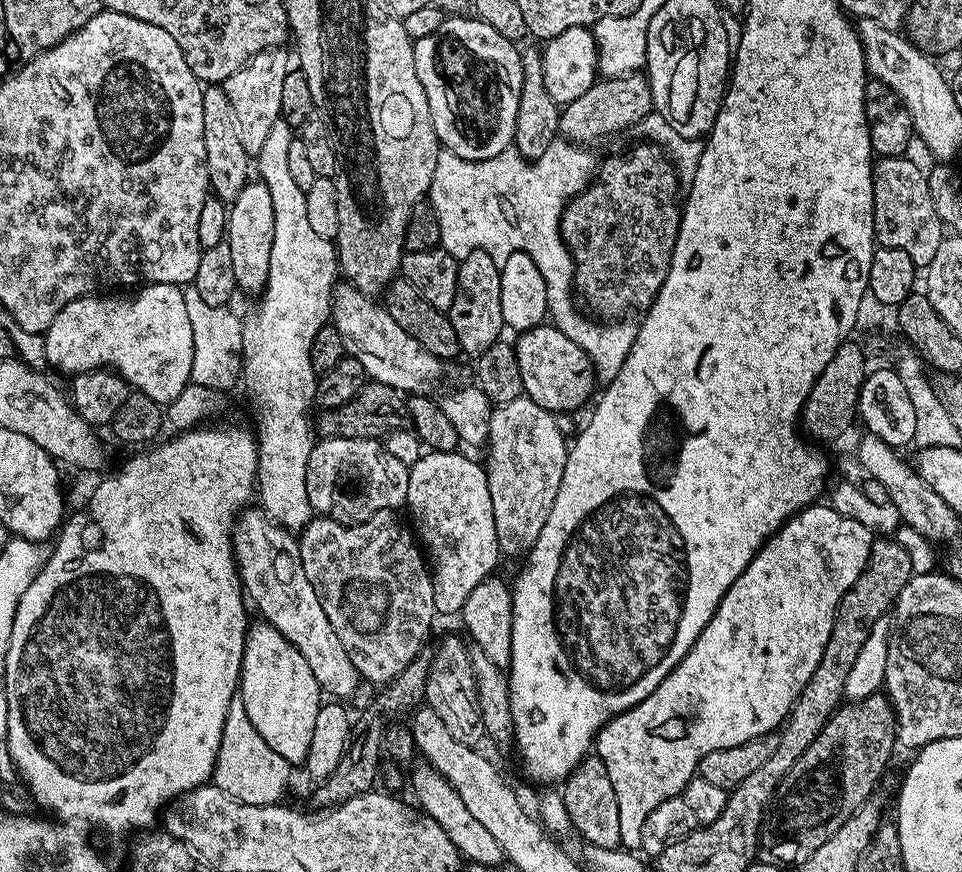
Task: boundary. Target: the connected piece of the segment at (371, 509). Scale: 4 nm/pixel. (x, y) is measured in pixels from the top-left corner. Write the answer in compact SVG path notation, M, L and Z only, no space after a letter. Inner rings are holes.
M320 438L315 441L310 450L310 462L306 462L306 494L310 498L310 506L313 513L320 516L332 517L340 520L343 524L356 524L368 520L371 516L380 510L387 508L396 510L408 499L408 470L409 467L404 465L398 459L394 458L393 454L387 452L385 445L380 440L355 440L354 438Z

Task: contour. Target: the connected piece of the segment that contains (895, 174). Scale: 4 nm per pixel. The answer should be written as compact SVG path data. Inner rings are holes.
M879 157L873 165L874 232L881 247L904 249L918 268L926 268L944 241L946 228L938 218L933 195L930 194L927 171L909 158Z

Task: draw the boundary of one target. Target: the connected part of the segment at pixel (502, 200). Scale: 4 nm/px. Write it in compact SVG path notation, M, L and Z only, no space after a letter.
M568 142L552 144L550 150L546 150L546 154L542 154L542 158L534 162L525 160L512 146L502 150L502 154L485 160L463 160L458 158L458 154L442 150L438 154L438 166L434 166L430 203L436 211L440 227L439 247L445 248L457 262L464 260L466 254L474 250L484 250L498 265L506 263L510 257L517 254L529 256L534 266L542 270L542 278L546 282L548 316L551 323L555 324L558 330L562 330L562 334L566 334L570 342L578 342L578 346L586 350L596 368L597 381L606 386L616 377L618 370L622 370L622 362L626 362L626 354L630 354L630 346L634 346L637 325L631 324L631 319L628 318L601 322L582 311L574 295L576 266L560 233L560 219L565 206L592 183L597 171L598 160L595 160L588 150L581 150Z

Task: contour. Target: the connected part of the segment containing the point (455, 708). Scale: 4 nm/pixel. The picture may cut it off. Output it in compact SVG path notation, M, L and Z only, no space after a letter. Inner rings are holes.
M456 636L446 637L433 651L431 670L427 676L425 703L442 719L446 730L463 744L479 745L486 733L482 722L482 712L478 703L478 690L472 672L470 651L467 643Z

